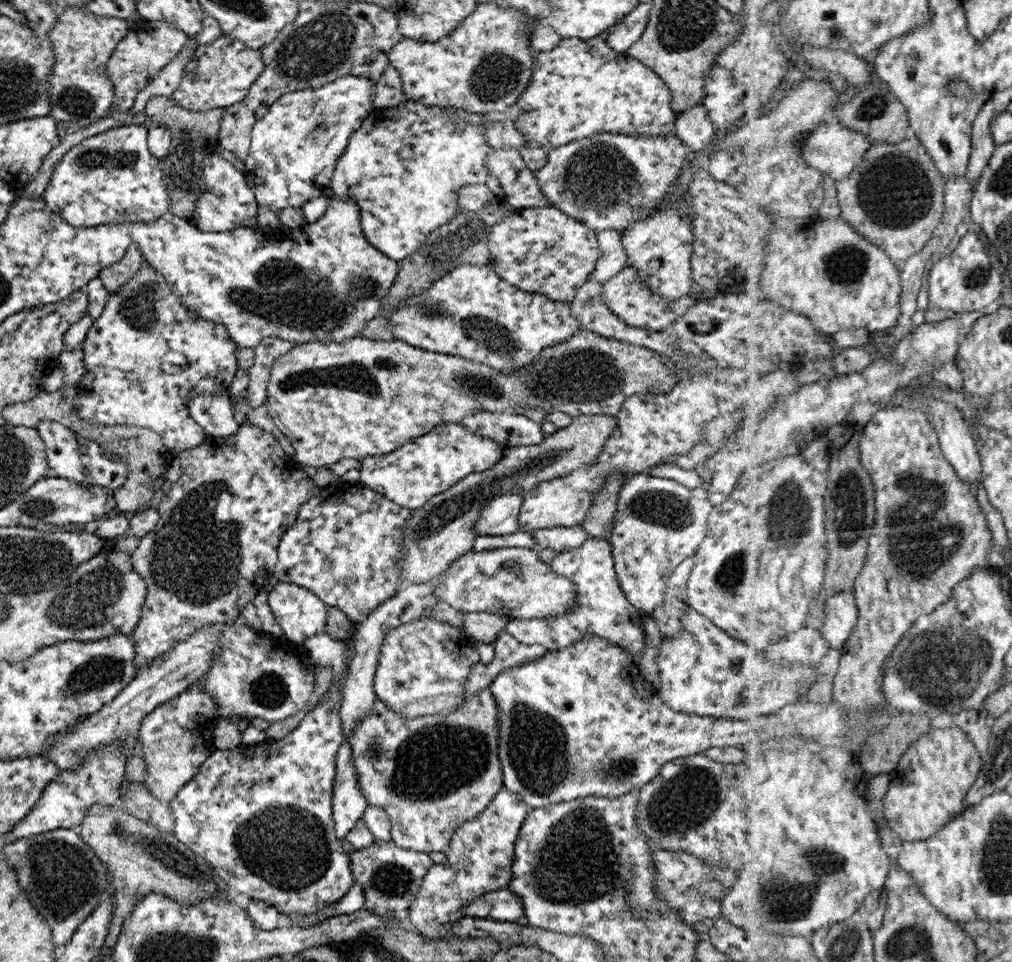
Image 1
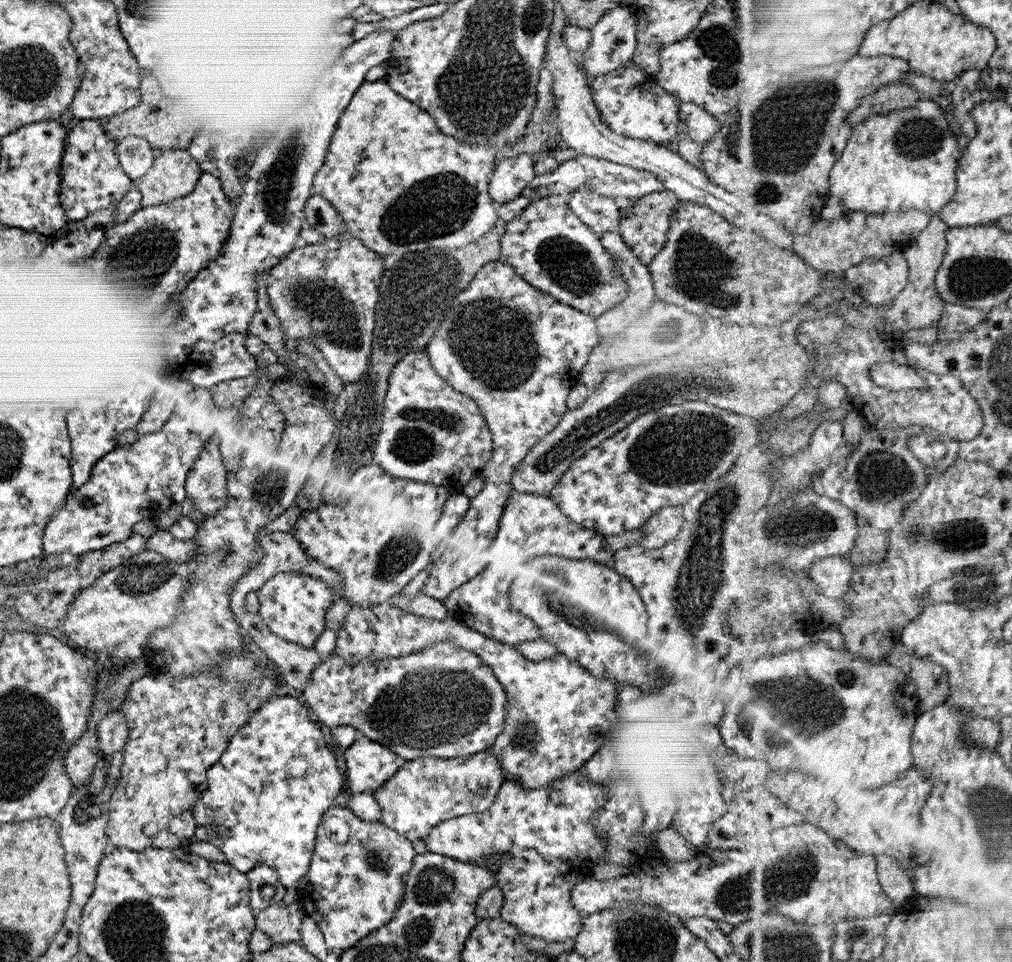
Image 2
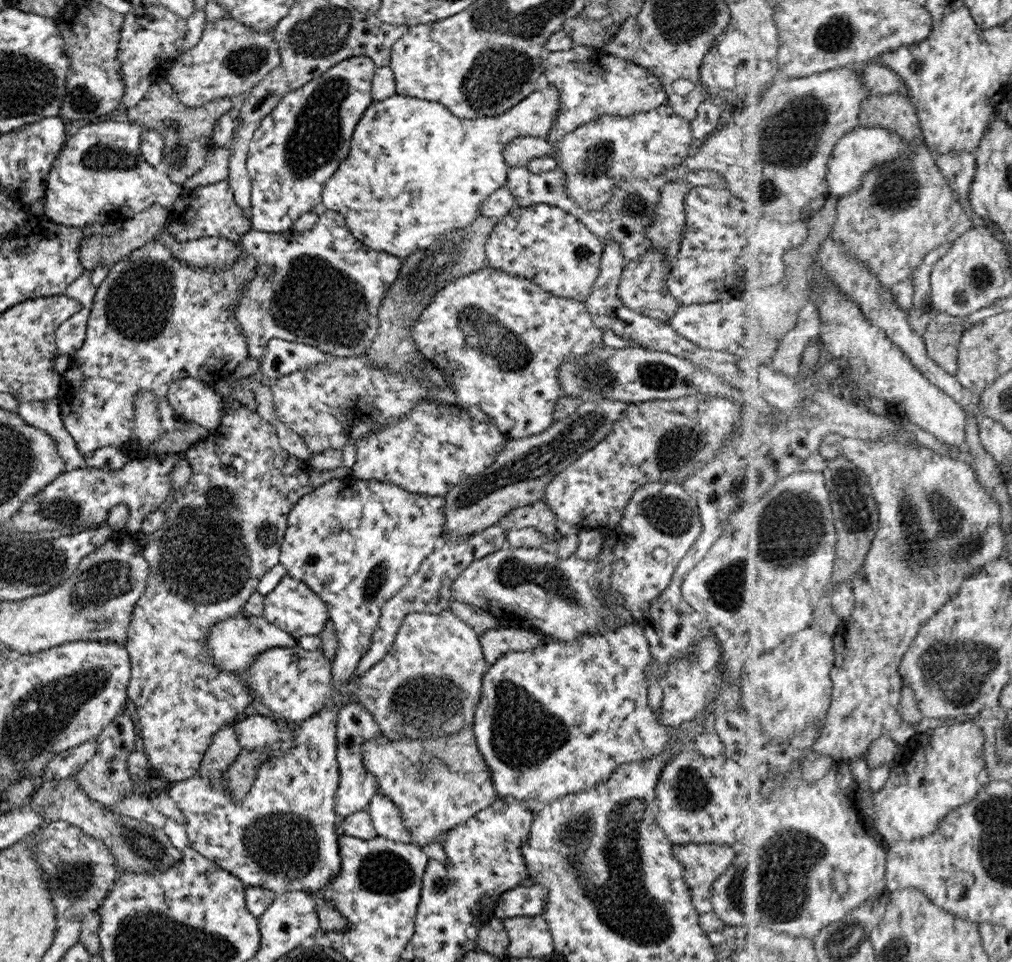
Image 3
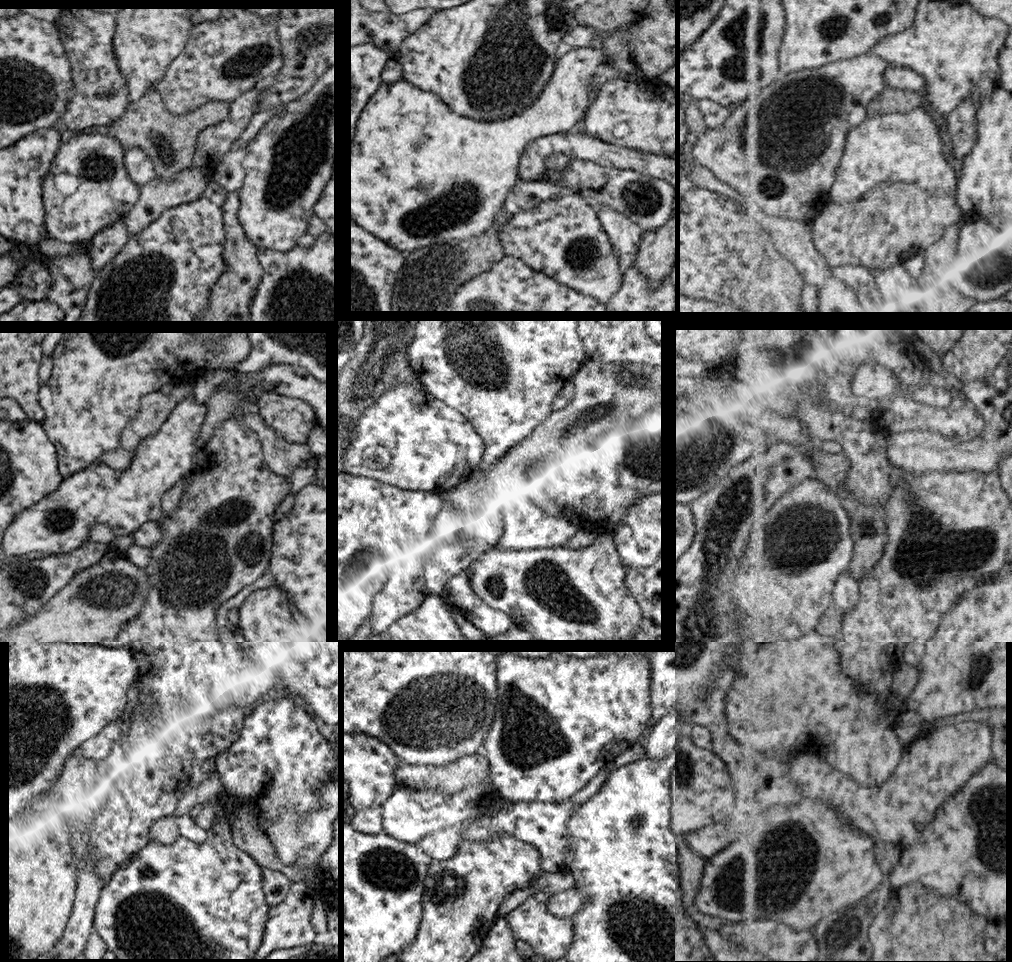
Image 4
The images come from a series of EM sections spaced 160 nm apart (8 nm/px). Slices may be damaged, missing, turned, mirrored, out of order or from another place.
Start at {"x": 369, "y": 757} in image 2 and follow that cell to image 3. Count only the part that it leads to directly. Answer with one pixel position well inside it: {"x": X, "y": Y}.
{"x": 356, "y": 785}

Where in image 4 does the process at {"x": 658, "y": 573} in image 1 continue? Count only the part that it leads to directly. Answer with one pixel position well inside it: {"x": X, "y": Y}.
{"x": 651, "y": 523}

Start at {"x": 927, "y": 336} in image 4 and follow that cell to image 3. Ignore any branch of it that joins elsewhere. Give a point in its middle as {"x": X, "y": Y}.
{"x": 943, "y": 336}

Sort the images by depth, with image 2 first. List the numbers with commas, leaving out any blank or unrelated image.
2, 4, 3, 1

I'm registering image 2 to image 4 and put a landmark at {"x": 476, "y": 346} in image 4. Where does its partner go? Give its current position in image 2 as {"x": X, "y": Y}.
{"x": 488, "y": 342}

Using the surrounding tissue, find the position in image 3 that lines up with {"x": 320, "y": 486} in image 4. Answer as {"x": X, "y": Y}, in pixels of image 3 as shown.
{"x": 336, "y": 472}

